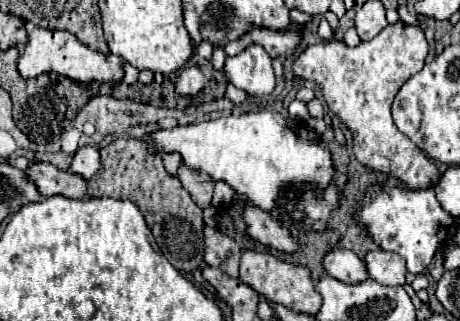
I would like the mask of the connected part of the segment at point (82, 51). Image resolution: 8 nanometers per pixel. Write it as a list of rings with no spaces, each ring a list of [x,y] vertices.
[[[26,22],[26,32],[28,32],[28,44],[22,50],[18,58],[18,72],[22,78],[38,78],[40,74],[50,74],[56,72],[64,78],[76,80],[76,82],[120,82],[124,76],[124,60],[114,54],[98,54],[90,50],[88,46],[80,44],[78,38],[70,32],[60,32],[60,30],[44,30],[38,28],[30,22]]]

